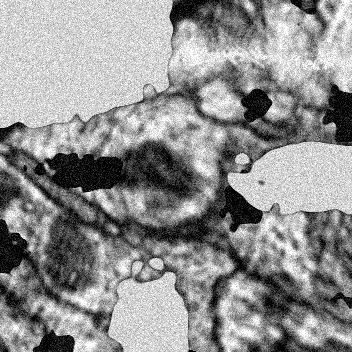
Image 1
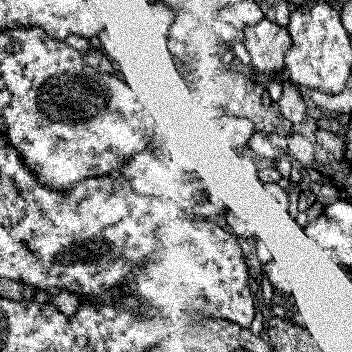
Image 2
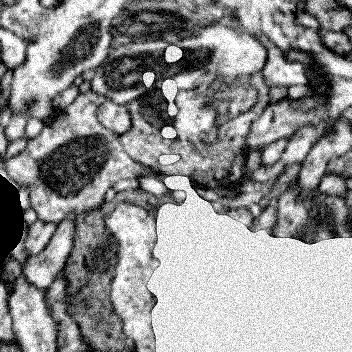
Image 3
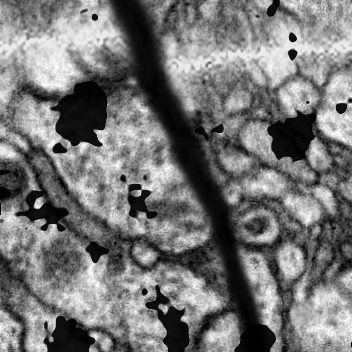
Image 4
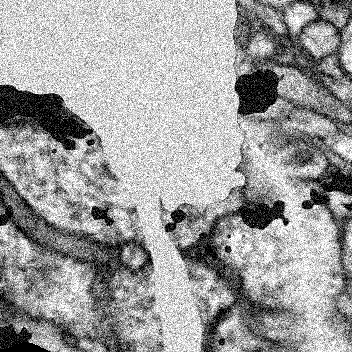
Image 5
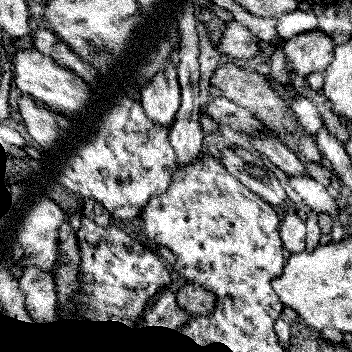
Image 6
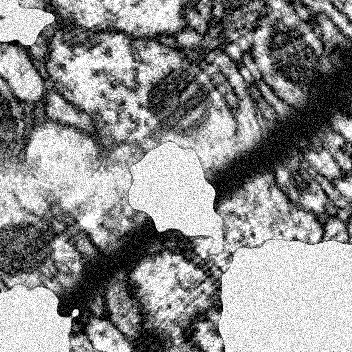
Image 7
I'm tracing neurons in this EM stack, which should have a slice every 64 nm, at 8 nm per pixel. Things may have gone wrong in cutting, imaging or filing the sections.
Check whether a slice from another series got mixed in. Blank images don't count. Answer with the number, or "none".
3

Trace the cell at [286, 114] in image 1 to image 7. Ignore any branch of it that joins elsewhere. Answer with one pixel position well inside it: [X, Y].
[324, 163]

